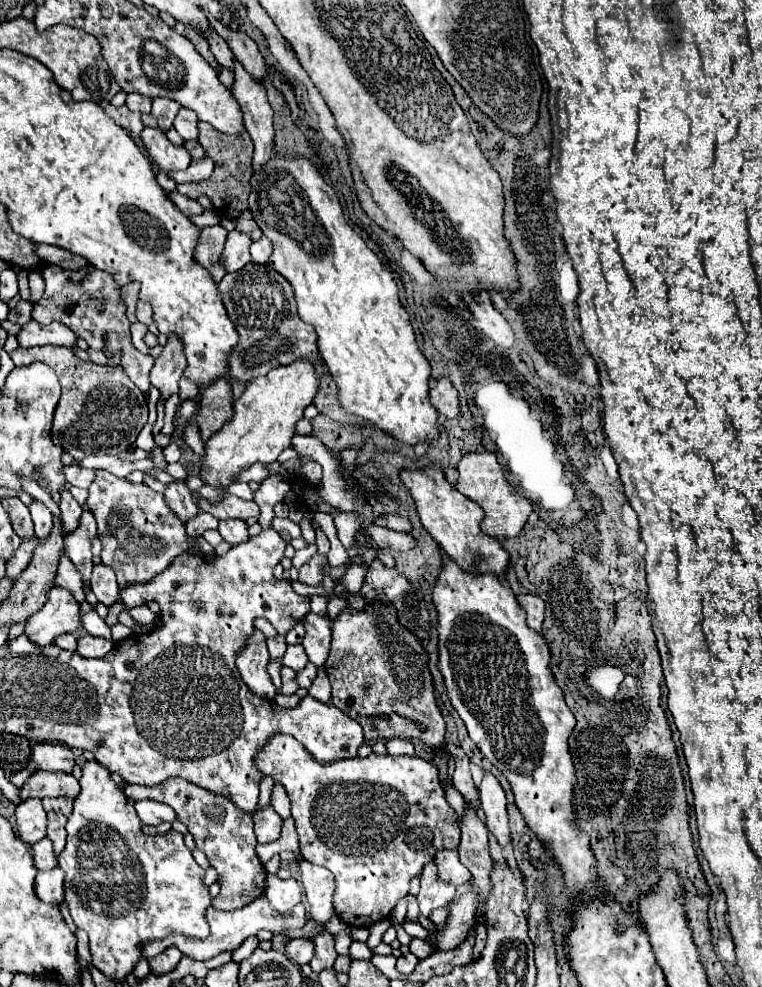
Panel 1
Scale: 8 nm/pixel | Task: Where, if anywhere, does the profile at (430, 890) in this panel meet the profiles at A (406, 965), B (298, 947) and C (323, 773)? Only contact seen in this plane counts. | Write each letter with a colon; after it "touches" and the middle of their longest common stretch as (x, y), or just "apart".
A: apart
B: apart
C: touches (423, 867)

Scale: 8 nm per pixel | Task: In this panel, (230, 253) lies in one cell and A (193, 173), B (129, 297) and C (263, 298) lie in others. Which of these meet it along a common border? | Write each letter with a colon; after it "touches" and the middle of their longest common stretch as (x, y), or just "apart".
A: apart
B: apart
C: touches (240, 268)

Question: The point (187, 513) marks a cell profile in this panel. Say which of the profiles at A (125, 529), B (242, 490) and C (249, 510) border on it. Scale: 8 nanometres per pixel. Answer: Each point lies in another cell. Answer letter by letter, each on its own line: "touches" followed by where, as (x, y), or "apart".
A: touches (171, 510)
B: apart
C: touches (195, 501)

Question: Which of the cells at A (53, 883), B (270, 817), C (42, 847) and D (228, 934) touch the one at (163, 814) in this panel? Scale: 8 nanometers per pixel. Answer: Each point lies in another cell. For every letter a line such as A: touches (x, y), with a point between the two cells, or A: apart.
A: apart
B: apart
C: apart
D: apart

